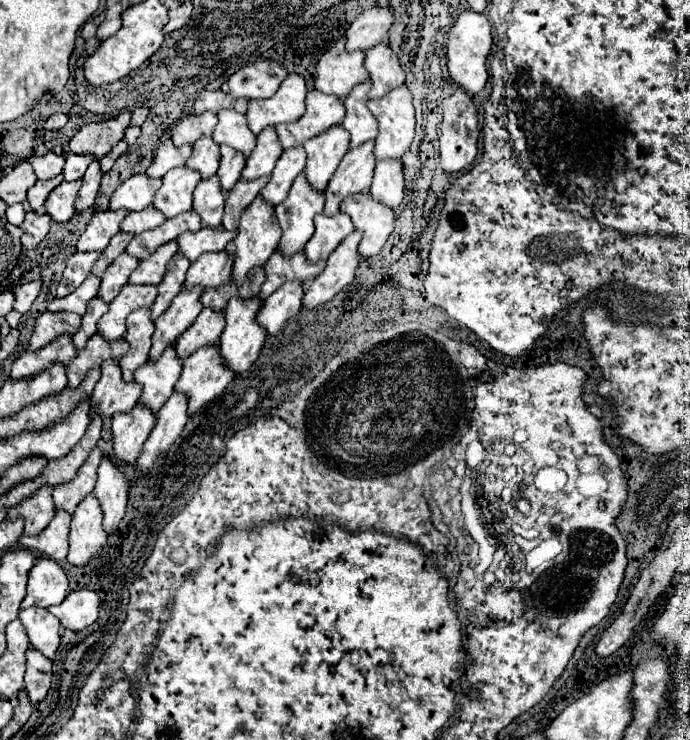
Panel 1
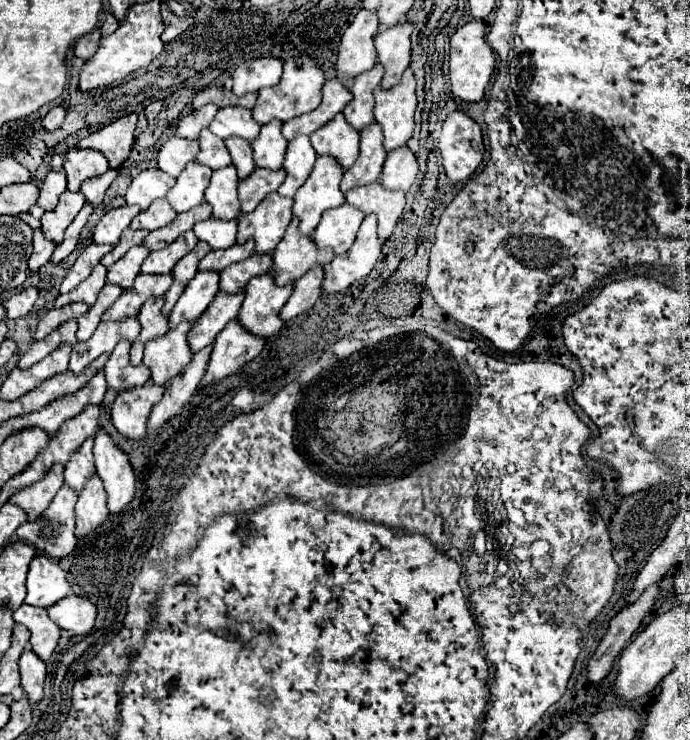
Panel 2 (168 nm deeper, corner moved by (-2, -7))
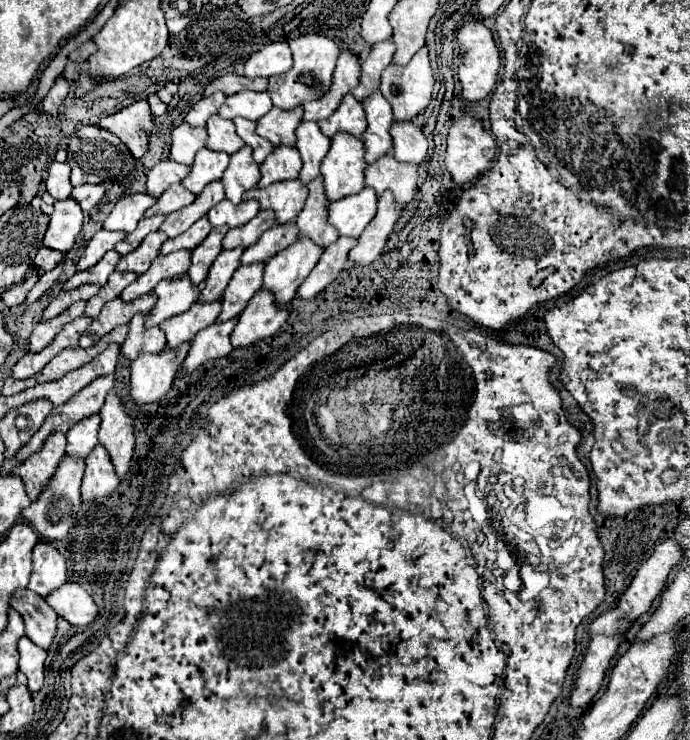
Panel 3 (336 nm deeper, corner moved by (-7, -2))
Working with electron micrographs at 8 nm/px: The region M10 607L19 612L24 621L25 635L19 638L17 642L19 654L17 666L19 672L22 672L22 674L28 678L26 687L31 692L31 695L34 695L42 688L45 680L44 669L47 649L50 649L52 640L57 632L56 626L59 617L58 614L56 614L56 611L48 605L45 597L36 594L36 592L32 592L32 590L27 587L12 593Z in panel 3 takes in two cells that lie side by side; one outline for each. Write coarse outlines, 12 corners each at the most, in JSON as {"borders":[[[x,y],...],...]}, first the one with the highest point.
{"borders":[[[27,587],[12,593],[25,636],[50,649],[58,614]],[[25,635],[17,642],[19,672],[34,695],[44,683],[47,649]]]}

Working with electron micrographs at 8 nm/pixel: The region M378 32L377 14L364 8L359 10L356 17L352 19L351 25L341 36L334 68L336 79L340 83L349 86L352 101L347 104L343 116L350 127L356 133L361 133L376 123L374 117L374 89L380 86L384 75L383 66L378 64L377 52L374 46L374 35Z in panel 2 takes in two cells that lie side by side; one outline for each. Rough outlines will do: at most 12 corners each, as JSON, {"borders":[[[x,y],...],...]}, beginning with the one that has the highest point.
{"borders":[[[364,8],[341,36],[334,68],[346,86],[378,64],[377,14]],[[383,66],[358,75],[349,85],[352,101],[343,116],[356,133],[376,123],[374,89]]]}

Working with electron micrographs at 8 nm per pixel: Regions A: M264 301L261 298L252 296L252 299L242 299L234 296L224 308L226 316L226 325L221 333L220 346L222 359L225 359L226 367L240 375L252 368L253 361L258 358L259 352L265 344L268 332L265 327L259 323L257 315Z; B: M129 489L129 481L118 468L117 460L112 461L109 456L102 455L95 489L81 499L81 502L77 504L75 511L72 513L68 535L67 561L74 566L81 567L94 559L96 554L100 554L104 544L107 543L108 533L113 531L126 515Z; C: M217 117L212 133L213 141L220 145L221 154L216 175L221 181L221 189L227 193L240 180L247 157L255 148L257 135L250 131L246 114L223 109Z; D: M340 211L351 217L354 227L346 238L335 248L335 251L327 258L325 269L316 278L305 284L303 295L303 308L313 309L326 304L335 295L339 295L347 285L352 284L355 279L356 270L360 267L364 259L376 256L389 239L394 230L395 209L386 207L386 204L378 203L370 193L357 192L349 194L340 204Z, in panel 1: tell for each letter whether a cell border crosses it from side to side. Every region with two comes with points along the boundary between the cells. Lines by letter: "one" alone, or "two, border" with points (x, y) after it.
A: one
B: two, border (93, 491), (103, 516), (102, 527), (107, 533)
C: two, border (220, 145), (227, 144), (234, 147), (246, 157)
D: two, border (356, 229), (361, 233), (357, 252), (363, 259)

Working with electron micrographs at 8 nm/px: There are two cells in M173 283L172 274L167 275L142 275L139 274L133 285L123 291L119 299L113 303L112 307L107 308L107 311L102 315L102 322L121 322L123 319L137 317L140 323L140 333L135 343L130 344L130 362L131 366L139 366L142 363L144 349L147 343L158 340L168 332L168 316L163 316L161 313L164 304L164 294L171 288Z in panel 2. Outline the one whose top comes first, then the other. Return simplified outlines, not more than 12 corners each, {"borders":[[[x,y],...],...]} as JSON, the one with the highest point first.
{"borders":[[[139,274],[102,322],[134,318],[149,298],[163,298],[172,274]],[[149,298],[136,315],[137,341],[130,344],[131,366],[142,363],[147,343],[168,332],[162,298]]]}

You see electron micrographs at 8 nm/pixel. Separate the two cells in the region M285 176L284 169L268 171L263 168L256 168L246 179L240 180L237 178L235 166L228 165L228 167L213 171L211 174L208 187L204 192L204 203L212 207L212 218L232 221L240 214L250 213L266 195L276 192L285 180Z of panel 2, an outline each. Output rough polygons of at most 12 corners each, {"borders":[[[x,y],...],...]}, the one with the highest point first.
{"borders":[[[235,166],[213,171],[204,192],[212,218],[240,215]],[[256,168],[237,187],[240,214],[250,213],[285,180],[284,169]]]}

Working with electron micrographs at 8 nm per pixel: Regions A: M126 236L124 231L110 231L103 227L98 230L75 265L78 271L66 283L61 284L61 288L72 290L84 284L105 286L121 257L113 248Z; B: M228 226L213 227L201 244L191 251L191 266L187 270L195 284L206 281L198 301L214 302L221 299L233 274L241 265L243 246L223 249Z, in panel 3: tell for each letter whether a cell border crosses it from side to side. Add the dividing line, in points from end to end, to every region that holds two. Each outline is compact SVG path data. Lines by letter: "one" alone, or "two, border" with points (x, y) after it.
A: two, border (112, 249), (86, 269), (78, 271)
B: two, border (222, 248), (211, 264), (205, 278), (206, 280)

